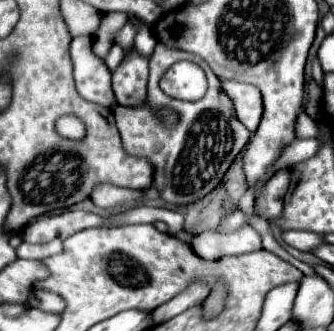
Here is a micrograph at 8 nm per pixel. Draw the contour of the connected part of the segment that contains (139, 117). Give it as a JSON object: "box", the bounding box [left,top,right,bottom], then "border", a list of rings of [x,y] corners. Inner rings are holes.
{"box":[113,44,251,206],"border":[[[157,44],[155,54],[149,60],[149,104],[155,108],[159,108],[159,106],[175,108],[181,114],[179,124],[173,128],[167,128],[161,122],[157,122],[157,116],[149,108],[117,106],[113,110],[113,114],[115,114],[117,128],[121,132],[123,148],[127,150],[127,154],[145,158],[153,166],[153,184],[165,202],[175,204],[175,206],[189,206],[189,204],[205,198],[213,188],[219,186],[219,182],[223,180],[223,176],[225,176],[227,168],[231,166],[231,162],[235,160],[235,156],[249,142],[251,132],[235,116],[233,102],[227,96],[227,92],[223,92],[221,80],[215,76],[211,66],[197,54],[167,48],[163,44]],[[179,60],[191,60],[191,62],[199,64],[207,74],[209,90],[197,102],[185,102],[185,100],[171,98],[159,86],[159,80],[163,78],[163,74]]]}

